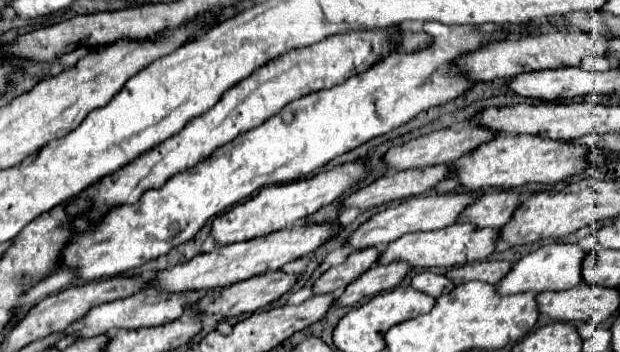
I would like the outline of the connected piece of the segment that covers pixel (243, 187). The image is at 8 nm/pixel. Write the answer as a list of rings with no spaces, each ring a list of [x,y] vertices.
[[[424,22],[424,32],[432,36],[432,44],[428,44],[428,48],[420,48],[420,52],[408,52],[404,56],[396,52],[396,56],[386,56],[384,60],[376,62],[370,70],[356,74],[330,90],[314,92],[312,96],[302,96],[300,100],[290,102],[280,114],[272,116],[258,128],[236,136],[234,142],[220,146],[216,152],[212,152],[212,156],[196,164],[192,170],[174,174],[158,190],[144,192],[136,204],[124,204],[120,208],[110,210],[96,224],[96,228],[88,228],[84,220],[76,220],[76,238],[64,248],[62,264],[78,268],[78,276],[86,282],[118,276],[126,270],[146,264],[148,260],[168,254],[170,248],[176,248],[178,244],[192,240],[210,218],[250,198],[258,188],[300,180],[306,174],[328,164],[332,158],[346,154],[356,146],[376,136],[382,136],[394,128],[400,128],[402,124],[414,120],[420,112],[464,96],[478,82],[464,78],[464,72],[456,72],[456,56],[464,56],[464,52],[474,52],[476,48],[482,48],[484,44],[492,44],[496,40],[492,40],[492,36],[484,36],[484,32],[480,32],[476,26],[462,24],[448,26],[440,22]]]

